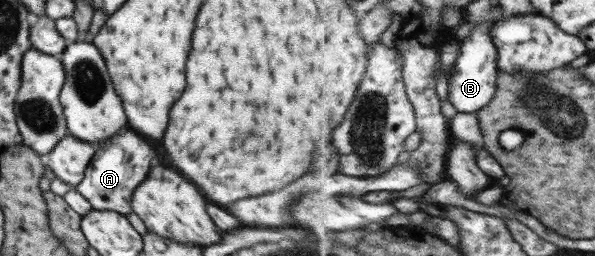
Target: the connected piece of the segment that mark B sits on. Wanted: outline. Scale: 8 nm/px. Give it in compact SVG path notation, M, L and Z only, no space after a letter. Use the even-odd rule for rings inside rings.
M489 24L474 27L472 33L461 43L461 53L448 73L449 99L460 112L474 113L494 101L500 80L499 50L490 33Z

